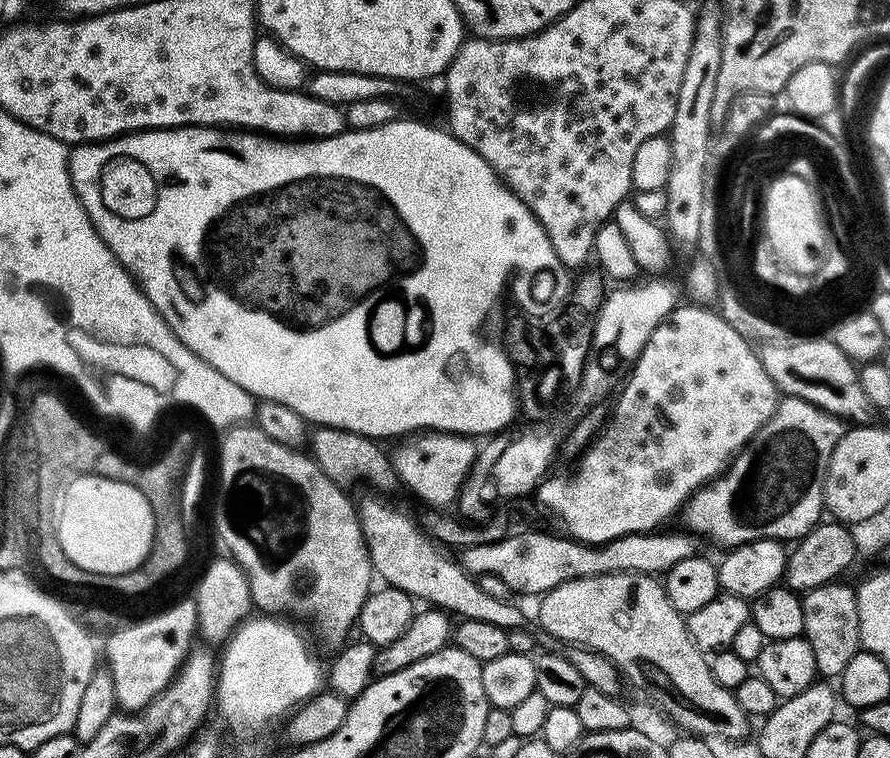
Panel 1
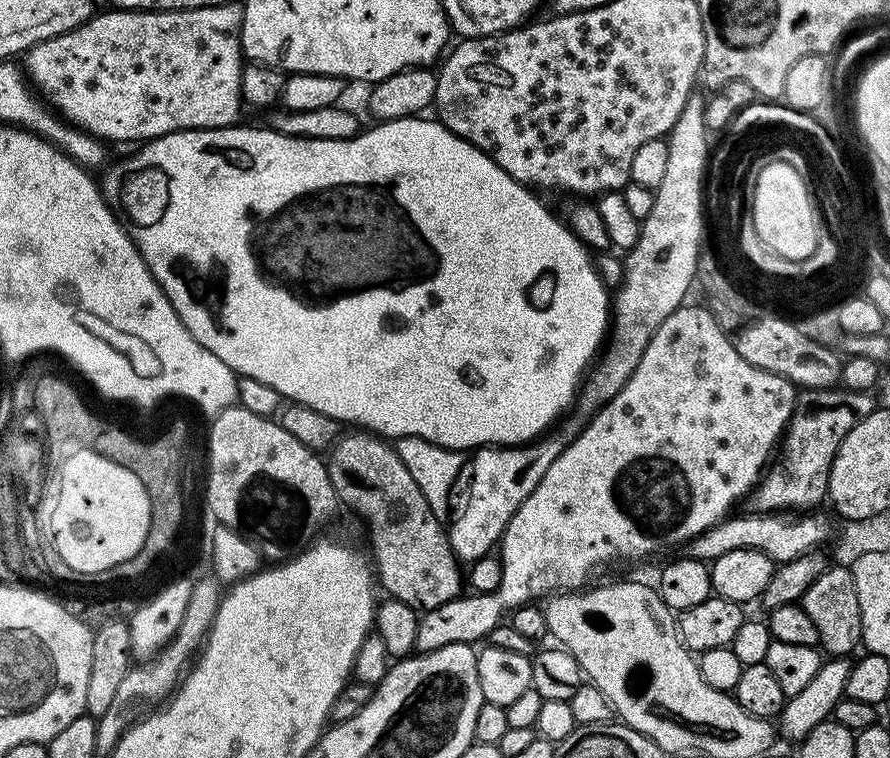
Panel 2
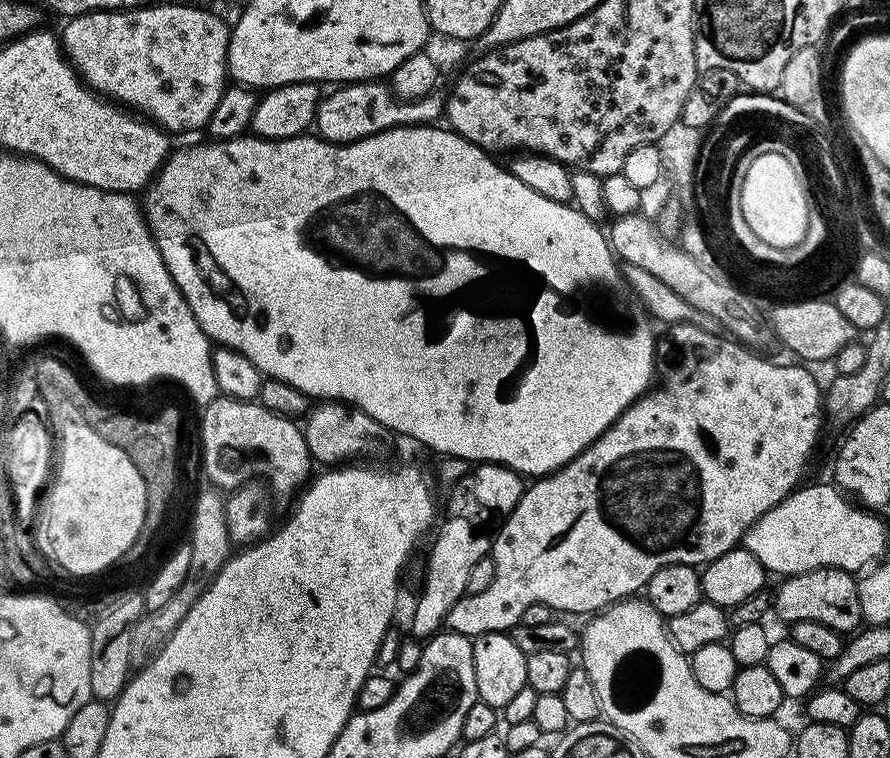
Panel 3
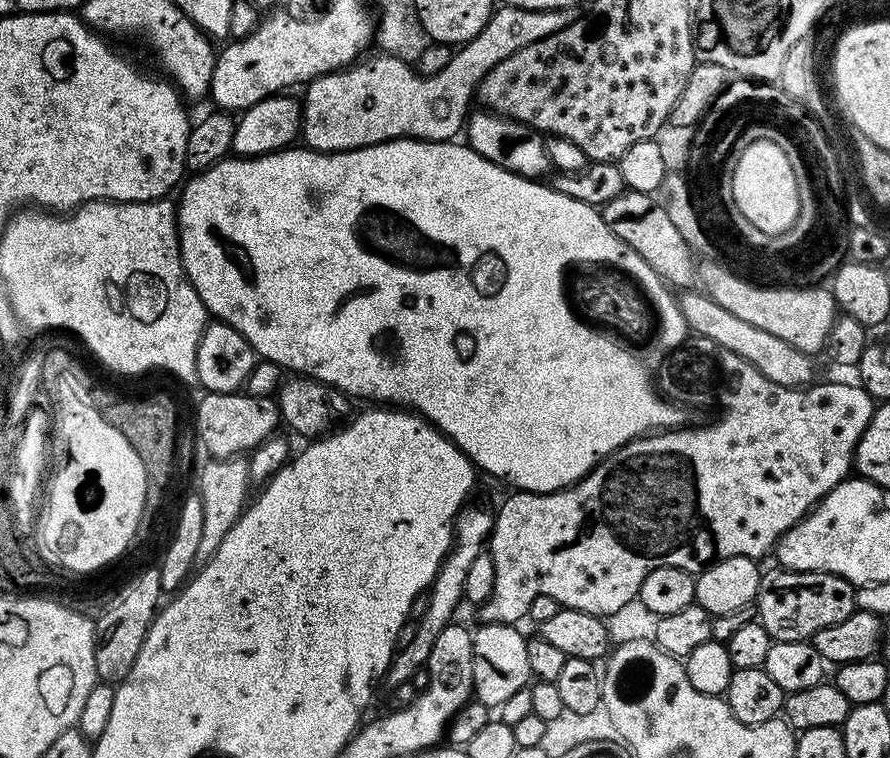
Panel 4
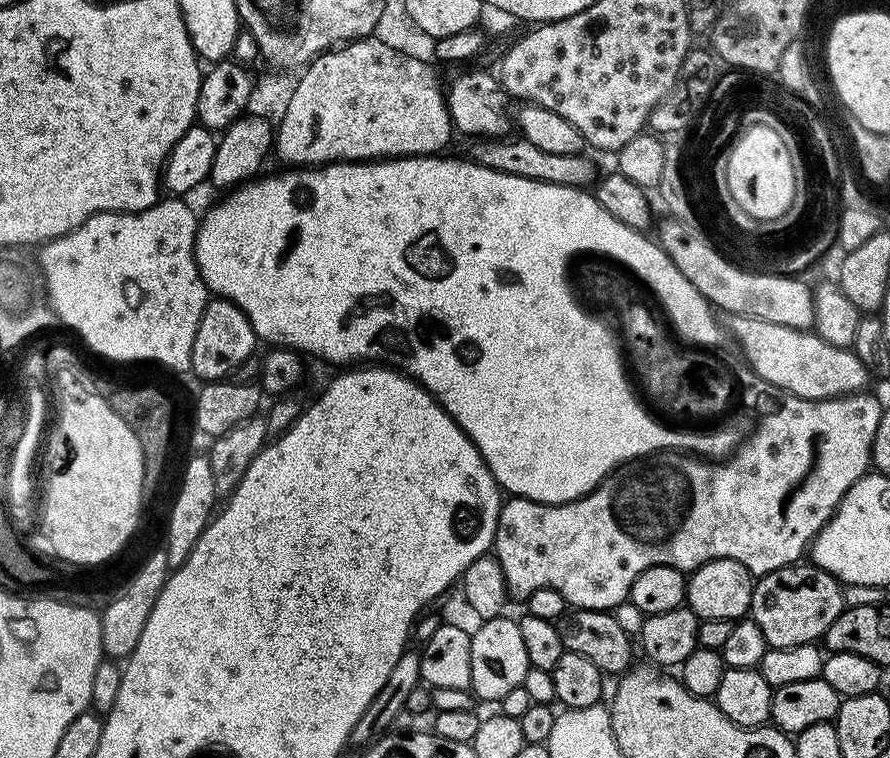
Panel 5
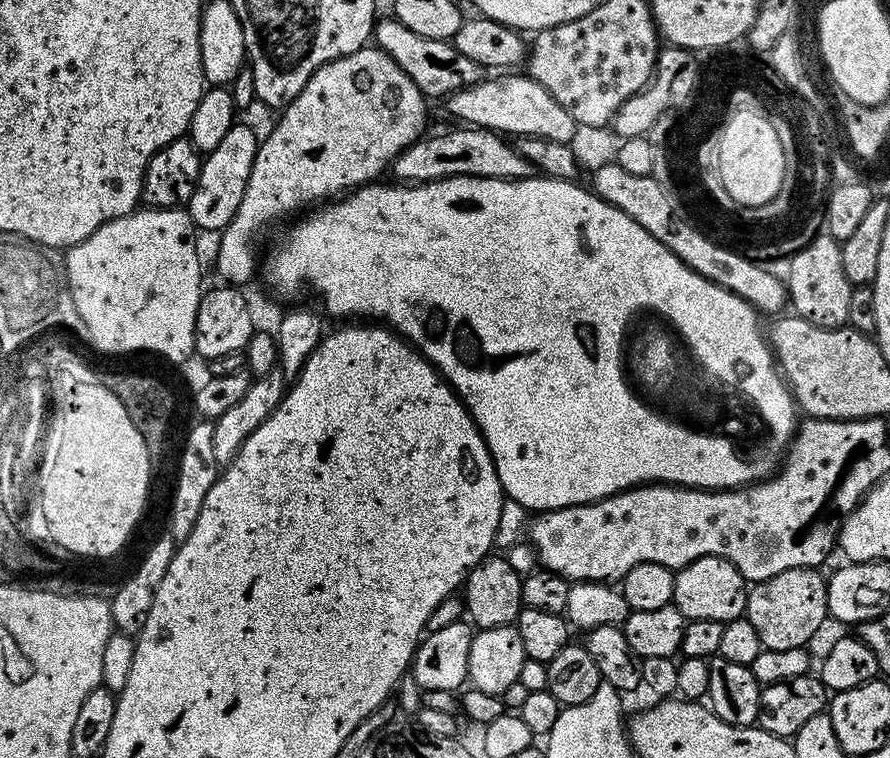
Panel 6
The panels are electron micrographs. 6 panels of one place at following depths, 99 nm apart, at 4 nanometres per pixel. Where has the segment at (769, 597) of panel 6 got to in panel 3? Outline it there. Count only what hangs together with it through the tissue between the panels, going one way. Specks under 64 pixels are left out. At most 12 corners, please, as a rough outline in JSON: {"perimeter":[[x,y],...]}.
{"perimeter":[[819,568],[781,579],[774,612],[789,625],[861,627],[853,573]]}

